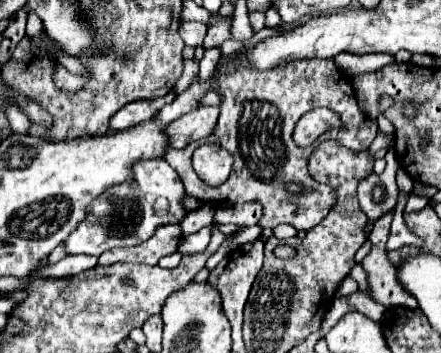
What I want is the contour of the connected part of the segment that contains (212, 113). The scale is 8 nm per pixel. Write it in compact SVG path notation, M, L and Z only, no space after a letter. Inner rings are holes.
M200 106L198 110L192 110L190 114L176 118L166 128L166 134L170 134L170 148L186 148L190 142L210 136L210 132L216 126L218 112L218 108Z

